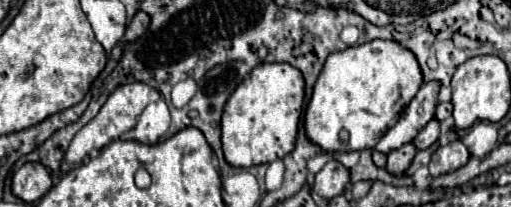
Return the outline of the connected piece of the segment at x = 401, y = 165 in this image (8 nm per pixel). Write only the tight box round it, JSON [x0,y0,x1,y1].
[387,143,415,175]

